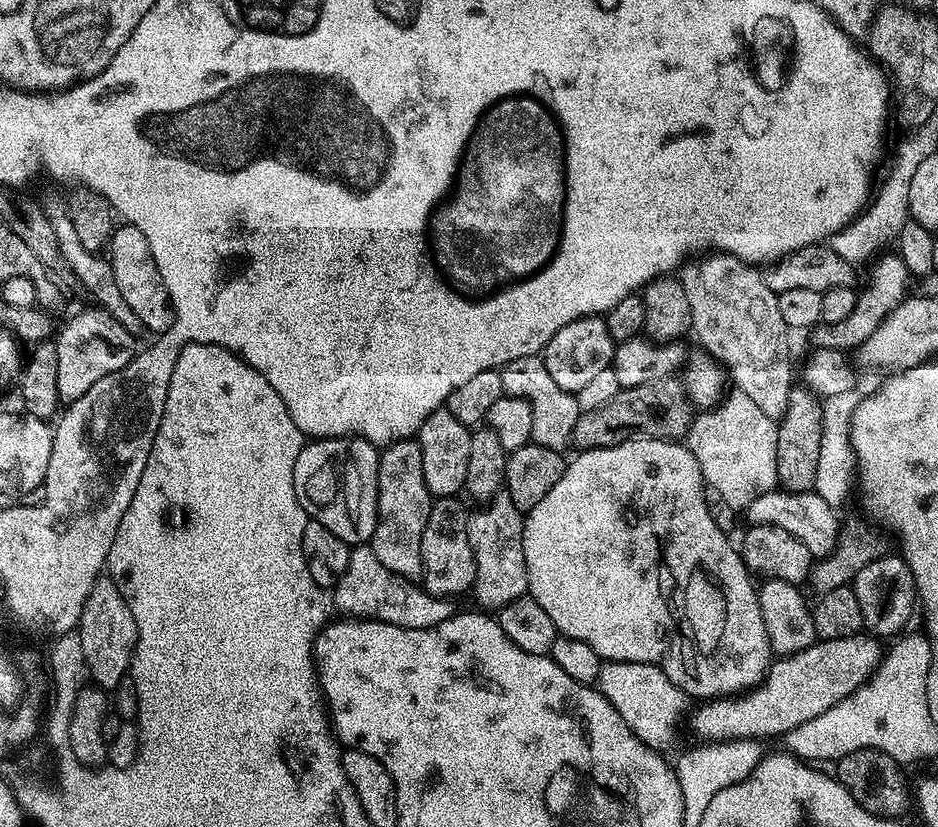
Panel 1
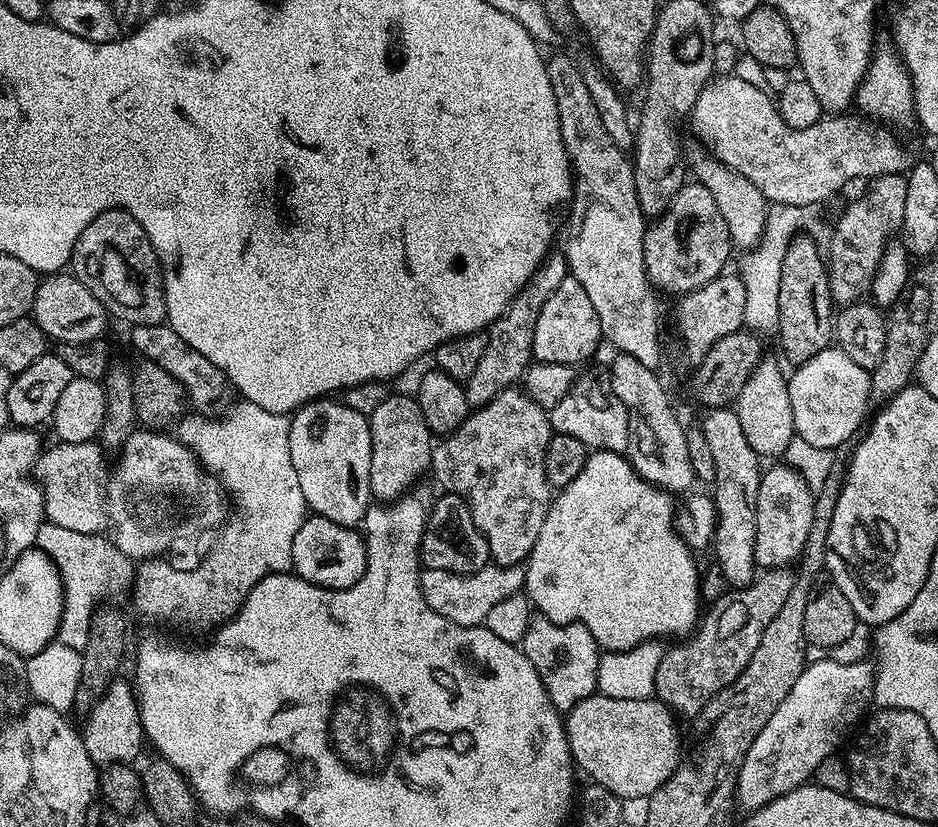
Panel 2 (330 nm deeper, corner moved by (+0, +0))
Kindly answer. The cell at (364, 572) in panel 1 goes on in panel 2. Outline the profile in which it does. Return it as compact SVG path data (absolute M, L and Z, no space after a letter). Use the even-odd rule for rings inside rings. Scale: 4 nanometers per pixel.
M491 562L482 570L469 576L433 568L424 568L420 573L420 589L422 598L426 598L426 606L430 606L434 614L442 614L442 618L467 628L483 625L486 614L490 614L490 609L497 602L502 602L502 598L510 598L516 592L521 591L523 586L523 567L503 568L501 564Z

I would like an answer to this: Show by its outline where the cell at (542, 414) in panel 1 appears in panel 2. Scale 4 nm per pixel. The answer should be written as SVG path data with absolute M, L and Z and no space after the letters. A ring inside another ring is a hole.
M581 375L573 384L571 390L564 394L562 402L550 409L553 433L570 438L578 438L589 450L601 452L618 452L621 454L628 451L628 409L611 392L611 382L608 378L599 380L596 376Z

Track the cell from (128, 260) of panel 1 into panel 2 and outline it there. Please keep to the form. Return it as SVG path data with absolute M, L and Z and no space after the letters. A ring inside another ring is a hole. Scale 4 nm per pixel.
M111 208L76 239L70 261L71 275L75 276L104 304L109 317L125 320L128 326L163 324L168 311L164 297L164 269L156 257L154 246L142 226L130 213Z

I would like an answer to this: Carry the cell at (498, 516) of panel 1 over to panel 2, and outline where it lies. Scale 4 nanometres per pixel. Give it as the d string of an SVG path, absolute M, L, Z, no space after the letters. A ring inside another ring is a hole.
M513 386L502 390L502 394L495 396L489 404L483 404L482 407L469 411L467 418L462 422L462 426L458 426L458 430L454 430L448 436L435 441L432 449L431 475L436 475L436 480L441 484L441 489L444 492L458 494L470 506L470 514L474 518L474 526L478 526L478 530L486 538L488 555L493 564L501 564L503 568L515 568L523 565L527 561L529 554L534 550L534 542L538 542L538 534L542 531L542 522L546 522L546 514L549 506L552 505L552 497L554 495L554 489L546 478L546 466L544 465L546 446L550 446L553 435L549 413L542 406L538 406L538 402L531 400L527 392Z

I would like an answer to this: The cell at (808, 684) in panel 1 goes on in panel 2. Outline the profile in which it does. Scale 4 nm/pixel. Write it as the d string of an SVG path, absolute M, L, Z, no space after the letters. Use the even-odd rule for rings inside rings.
M595 695L566 713L564 729L572 759L593 784L601 784L625 802L643 801L674 774L682 761L677 717L658 699L631 700Z

